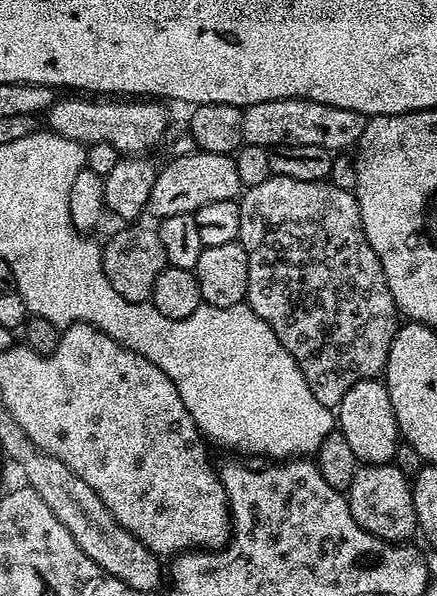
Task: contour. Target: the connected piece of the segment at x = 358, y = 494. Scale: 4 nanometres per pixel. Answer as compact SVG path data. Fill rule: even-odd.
M396 463L367 464L358 467L355 478L347 489L347 499L355 522L359 522L363 530L394 542L409 542L414 539L413 532L415 536L418 526L411 480L397 469Z

